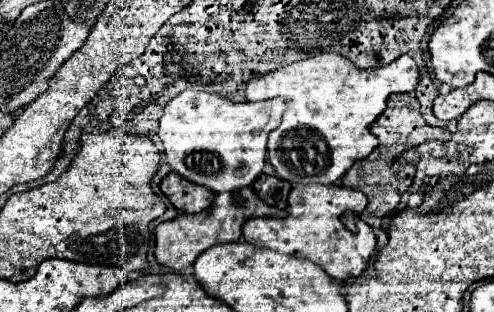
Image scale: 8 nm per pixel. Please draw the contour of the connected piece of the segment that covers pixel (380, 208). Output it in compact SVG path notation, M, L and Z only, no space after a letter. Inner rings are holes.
M393 94L389 100L387 100L387 108L385 112L371 124L371 132L379 138L379 146L363 160L357 160L347 172L345 176L341 178L341 184L343 186L349 186L349 188L357 188L361 192L365 192L365 196L369 198L369 204L367 208L359 214L359 218L363 222L367 222L369 226L373 228L379 228L381 226L381 220L383 216L387 216L391 210L397 208L399 200L401 200L401 194L407 190L407 186L411 182L401 182L397 174L391 172L391 164L397 156L401 156L405 150L421 144L421 142L427 142L427 140L441 140L441 142L449 142L451 140L451 132L445 130L445 128L433 128L429 126L421 112L419 112L419 100L413 96L413 94Z

